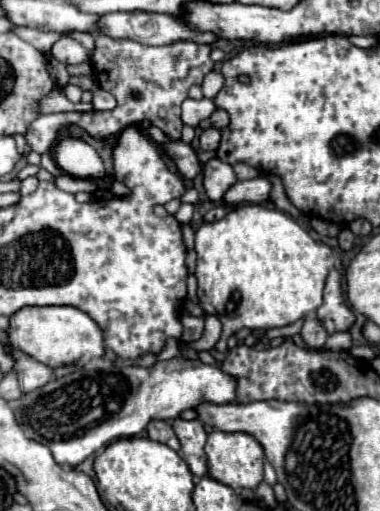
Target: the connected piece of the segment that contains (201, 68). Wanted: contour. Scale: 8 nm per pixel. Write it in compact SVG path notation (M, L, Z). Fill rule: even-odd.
M98 35L90 63L94 67L94 77L98 77L100 89L112 93L118 105L112 111L74 111L74 113L40 115L30 125L30 131L26 133L28 145L32 147L32 151L46 153L56 145L56 141L60 139L60 131L68 125L78 125L80 129L90 133L94 139L104 139L108 135L122 133L126 125L136 125L140 121L156 125L170 139L178 141L182 131L180 105L188 97L188 89L192 85L202 85L204 75L208 75L214 69L210 51L212 51L212 45L194 43L194 41L176 41L170 45L146 47L134 41L114 41L110 37ZM132 91L140 91L142 99L132 99ZM174 99L176 99L176 109L174 109ZM160 107L168 111L166 119L158 115ZM174 113L176 113L176 123L174 123Z

